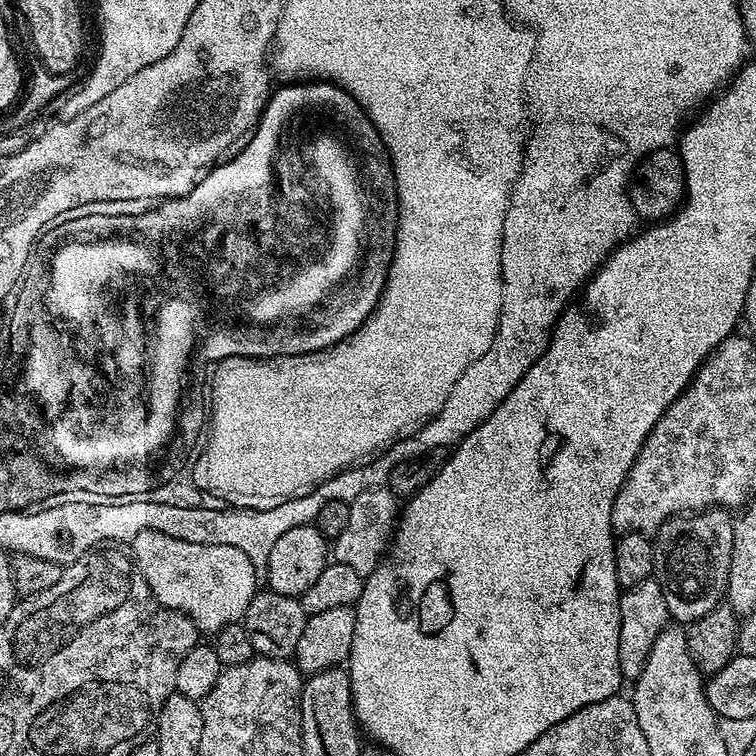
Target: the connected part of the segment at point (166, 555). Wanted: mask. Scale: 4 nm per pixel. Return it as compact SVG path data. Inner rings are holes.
M146 530L139 532L130 541L130 548L132 548L131 555L134 557L136 569L140 571L142 578L150 586L154 598L167 608L184 612L194 622L197 633L215 634L226 626L241 623L250 602L257 594L258 569L252 565L250 558L242 550L238 550L238 546L186 542L182 538L170 538L170 534Z

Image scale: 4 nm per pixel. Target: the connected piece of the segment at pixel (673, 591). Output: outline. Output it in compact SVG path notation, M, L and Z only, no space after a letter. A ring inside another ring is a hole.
M717 506L706 508L703 512L673 516L663 524L659 532L655 533L656 570L654 576L662 586L668 614L673 621L687 626L693 620L702 618L702 614L710 614L710 610L717 608L725 599L730 574L730 554L734 550L733 519L733 513L729 509Z

